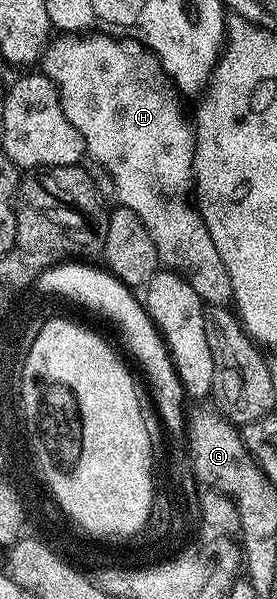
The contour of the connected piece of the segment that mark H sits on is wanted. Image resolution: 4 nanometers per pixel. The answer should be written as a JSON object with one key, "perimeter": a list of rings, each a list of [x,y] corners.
{"perimeter":[[[100,33],[94,34],[92,37],[57,37],[52,40],[43,56],[44,74],[49,76],[49,80],[57,86],[57,91],[61,94],[61,104],[64,112],[67,113],[67,119],[75,125],[75,129],[79,129],[79,133],[85,142],[86,152],[91,156],[92,162],[103,165],[103,169],[107,169],[107,173],[111,173],[111,177],[117,186],[117,199],[120,206],[131,209],[139,217],[139,221],[143,221],[143,225],[147,225],[147,229],[151,233],[151,241],[155,241],[155,249],[157,250],[158,260],[168,270],[177,272],[178,275],[184,275],[186,281],[191,285],[191,289],[195,289],[195,293],[199,293],[199,297],[209,305],[225,305],[232,300],[233,290],[231,289],[231,277],[227,273],[227,265],[223,265],[223,257],[219,257],[219,249],[215,249],[215,241],[211,241],[211,233],[207,233],[207,225],[201,219],[201,213],[197,210],[194,203],[195,184],[193,182],[193,144],[195,142],[194,128],[185,121],[181,116],[181,111],[177,107],[173,107],[173,103],[169,100],[167,92],[161,88],[161,83],[157,80],[159,71],[156,66],[145,67],[145,63],[137,54],[143,51],[140,43],[133,39],[124,37],[110,37]]]}

